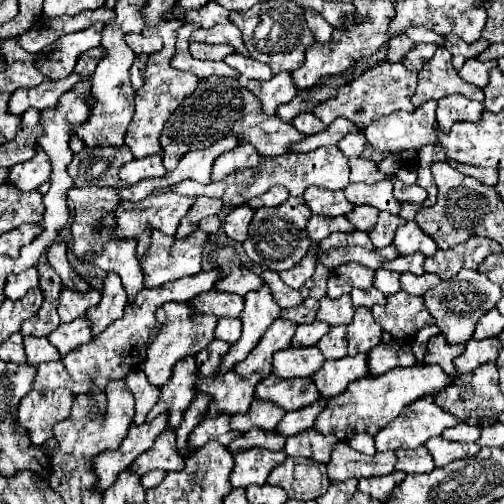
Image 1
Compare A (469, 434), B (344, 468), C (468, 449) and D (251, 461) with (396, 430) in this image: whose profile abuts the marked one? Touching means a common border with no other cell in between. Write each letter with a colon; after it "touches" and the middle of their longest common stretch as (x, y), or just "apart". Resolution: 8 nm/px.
A: touches (448, 428)
B: touches (387, 450)
C: touches (432, 437)
D: apart

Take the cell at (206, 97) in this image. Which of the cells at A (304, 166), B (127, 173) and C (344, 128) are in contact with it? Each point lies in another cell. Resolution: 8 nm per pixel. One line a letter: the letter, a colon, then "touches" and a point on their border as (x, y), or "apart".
A: touches (273, 155)
B: touches (163, 163)
C: touches (293, 142)

